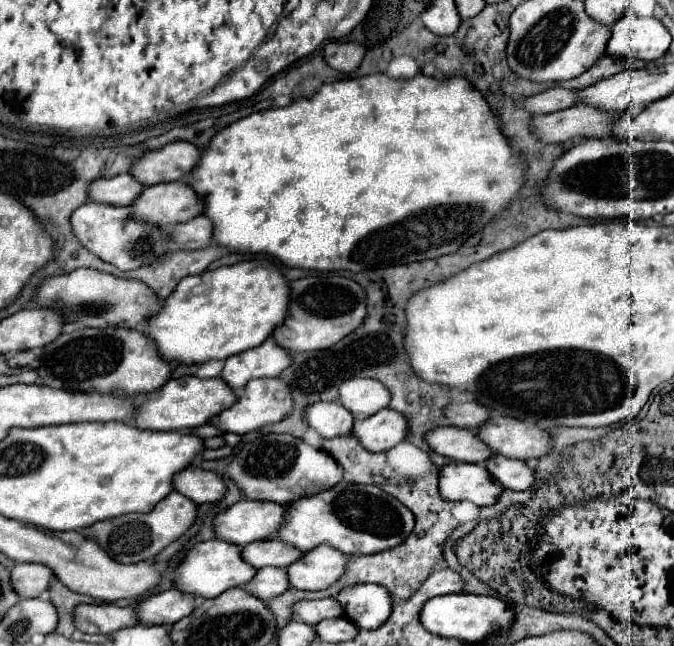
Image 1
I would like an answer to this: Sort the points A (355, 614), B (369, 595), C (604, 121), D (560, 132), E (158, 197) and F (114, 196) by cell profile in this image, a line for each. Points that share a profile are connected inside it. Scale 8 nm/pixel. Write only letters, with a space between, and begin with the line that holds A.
A B
C D
E
F

